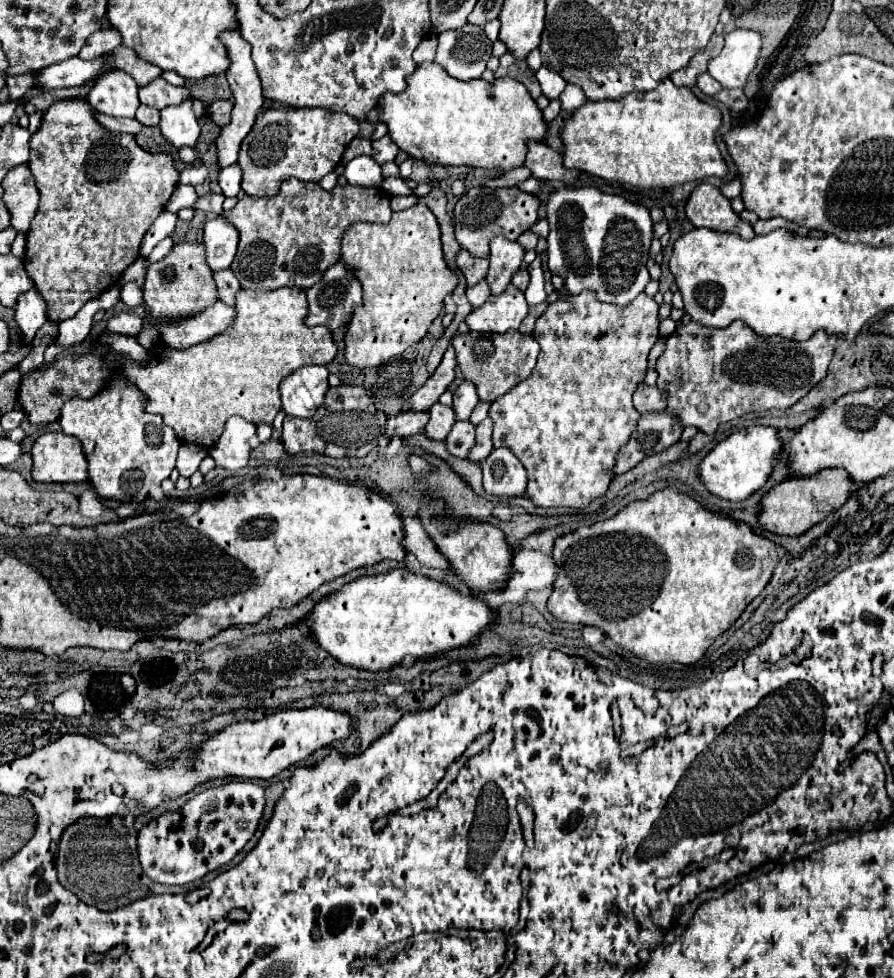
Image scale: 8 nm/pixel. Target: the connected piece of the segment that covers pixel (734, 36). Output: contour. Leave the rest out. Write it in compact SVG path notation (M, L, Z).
M733 30L725 34L725 46L719 56L711 58L709 74L723 88L743 88L749 72L755 68L761 52L761 34L753 30Z

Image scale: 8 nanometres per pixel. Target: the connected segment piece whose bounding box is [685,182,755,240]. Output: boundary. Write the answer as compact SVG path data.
M707 182L699 184L691 192L685 204L685 216L693 226L703 226L717 232L735 232L743 240L751 240L755 236L753 228L739 220L739 216L731 210L729 198L725 198L719 188Z

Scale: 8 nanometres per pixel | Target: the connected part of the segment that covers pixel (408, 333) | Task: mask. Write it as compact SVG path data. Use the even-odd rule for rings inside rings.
M421 202L415 204L413 208L393 212L387 224L369 224L369 222L351 224L341 240L339 260L363 284L363 304L353 310L343 336L345 362L353 368L379 366L391 358L401 356L409 346L419 342L427 334L431 322L439 316L445 298L453 294L459 282L459 278L445 264L439 222L435 214Z

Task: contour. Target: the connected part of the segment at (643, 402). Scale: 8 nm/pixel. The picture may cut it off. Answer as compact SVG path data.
M639 384L635 396L633 396L633 406L639 414L645 412L661 412L663 410L663 392L657 390L657 386L647 386Z

